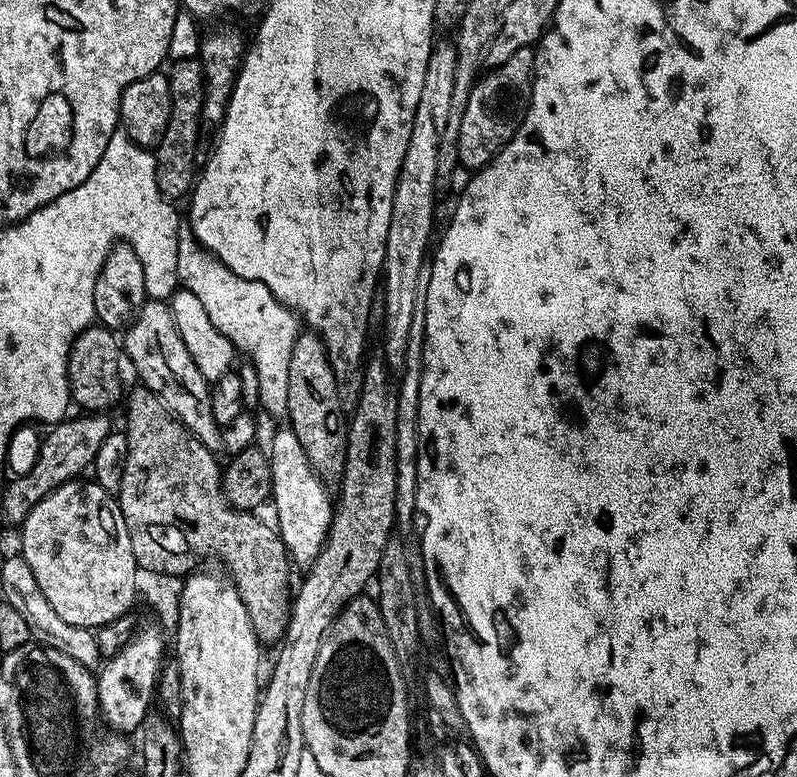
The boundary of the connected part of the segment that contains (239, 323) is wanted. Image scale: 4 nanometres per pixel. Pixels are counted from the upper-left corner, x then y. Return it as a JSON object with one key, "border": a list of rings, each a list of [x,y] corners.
{"border":[[[187,226],[181,227],[178,238],[178,278],[180,287],[190,290],[190,294],[196,295],[202,302],[210,322],[218,326],[220,333],[232,343],[233,349],[239,355],[241,352],[247,363],[254,366],[258,374],[259,407],[264,407],[272,416],[287,417],[286,390],[290,390],[290,350],[294,350],[294,342],[302,331],[302,324],[296,313],[290,311],[282,302],[278,302],[278,298],[274,298],[274,294],[265,284],[234,274],[234,270],[227,268],[216,256],[200,247],[192,229]]]}

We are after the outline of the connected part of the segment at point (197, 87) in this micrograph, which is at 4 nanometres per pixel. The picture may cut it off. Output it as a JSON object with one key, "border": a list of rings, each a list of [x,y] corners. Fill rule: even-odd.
{"border":[[[196,58],[191,60],[177,60],[171,65],[171,67],[173,68],[170,70],[167,69],[166,75],[168,77],[168,85],[170,86],[170,106],[172,107],[172,113],[170,114],[170,118],[166,122],[166,130],[162,134],[162,138],[160,139],[159,144],[155,145],[154,155],[156,157],[156,182],[158,184],[158,190],[165,198],[170,201],[176,202],[179,201],[179,196],[187,197],[189,193],[191,193],[192,185],[198,175],[198,160],[196,164],[196,135],[199,134],[200,128],[202,129],[200,111],[202,110],[202,106],[204,105],[204,71],[202,70],[199,59]]]}

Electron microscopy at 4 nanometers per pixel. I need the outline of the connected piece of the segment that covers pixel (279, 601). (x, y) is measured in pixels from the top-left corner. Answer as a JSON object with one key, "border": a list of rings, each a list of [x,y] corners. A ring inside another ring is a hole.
{"border":[[[136,386],[128,396],[126,435],[128,449],[118,503],[126,530],[129,531],[136,567],[184,578],[197,571],[203,560],[213,556],[224,563],[223,571],[238,590],[238,598],[242,598],[242,606],[246,606],[250,626],[261,645],[268,646],[271,640],[283,640],[290,611],[290,588],[288,592],[288,584],[284,581],[284,575],[290,569],[290,557],[284,550],[279,531],[269,521],[268,525],[266,521],[259,520],[252,512],[229,508],[220,488],[222,468],[219,463],[216,465],[212,457],[215,456],[213,449],[191,436],[149,388]]]}

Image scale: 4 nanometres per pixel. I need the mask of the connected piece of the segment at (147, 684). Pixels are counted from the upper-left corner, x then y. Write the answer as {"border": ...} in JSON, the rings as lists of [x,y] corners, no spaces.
{"border":[[[137,627],[126,646],[122,646],[118,654],[103,661],[96,676],[96,707],[99,719],[111,731],[117,734],[132,734],[132,731],[135,728],[137,731],[150,715],[148,707],[153,707],[158,677],[165,661],[164,637],[165,633],[159,627]]]}

